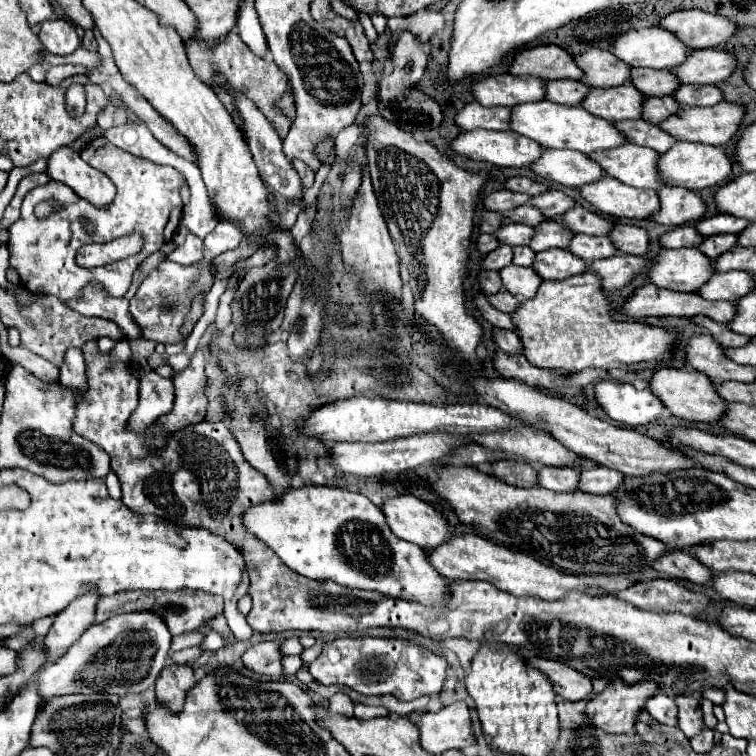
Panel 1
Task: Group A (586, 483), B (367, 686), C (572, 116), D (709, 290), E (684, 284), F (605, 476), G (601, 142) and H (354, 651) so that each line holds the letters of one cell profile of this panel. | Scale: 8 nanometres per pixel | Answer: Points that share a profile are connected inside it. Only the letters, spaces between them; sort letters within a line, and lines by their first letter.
A F
B H
C G
D
E

